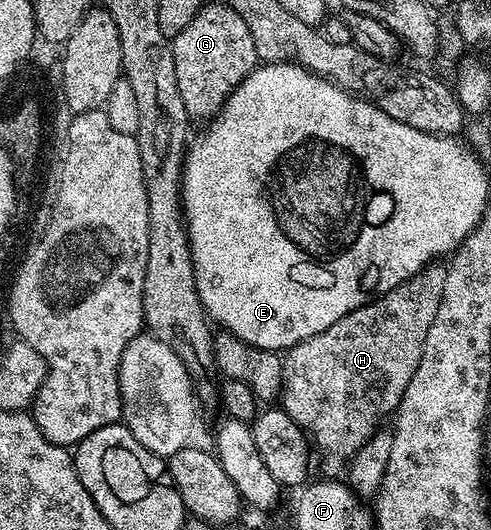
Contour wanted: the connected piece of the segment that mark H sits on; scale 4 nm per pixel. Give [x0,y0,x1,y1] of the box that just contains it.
[281,264,446,470]

